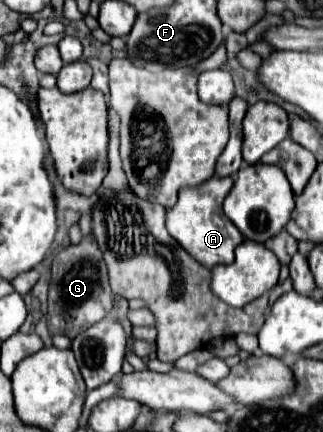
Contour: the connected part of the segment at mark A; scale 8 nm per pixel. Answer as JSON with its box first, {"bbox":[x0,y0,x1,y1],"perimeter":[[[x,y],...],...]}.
{"bbox":[167,178,243,268],"perimeter":[[[209,178],[195,188],[183,188],[177,204],[167,212],[169,234],[193,256],[199,264],[213,268],[233,262],[233,250],[243,242],[243,234],[223,214],[223,200],[233,186],[233,178]]]}

